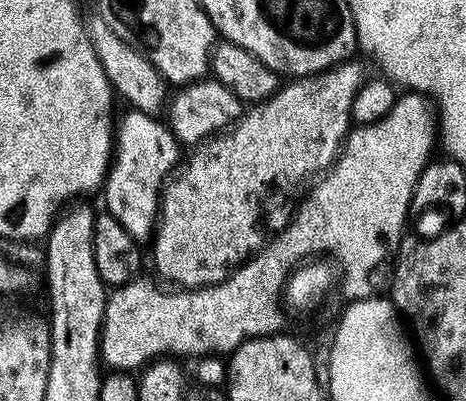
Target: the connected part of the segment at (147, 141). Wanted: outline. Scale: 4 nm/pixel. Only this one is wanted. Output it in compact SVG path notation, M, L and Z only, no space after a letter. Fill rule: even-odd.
M133 108L125 112L127 114L123 118L119 117L116 122L116 149L104 183L105 209L116 216L120 224L124 224L128 236L140 244L146 244L154 237L164 183L179 165L180 144L175 140L169 125L155 115Z

